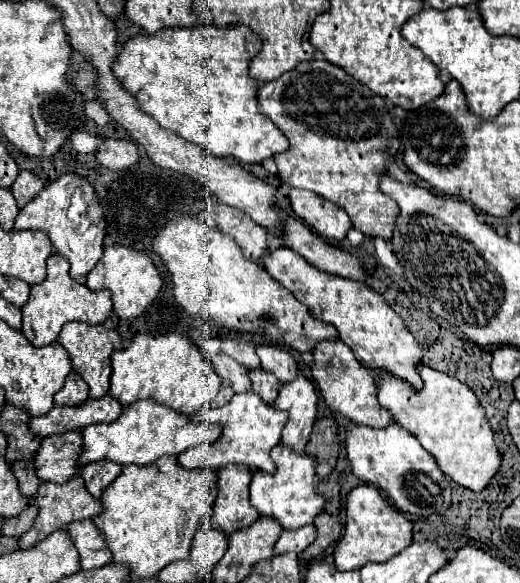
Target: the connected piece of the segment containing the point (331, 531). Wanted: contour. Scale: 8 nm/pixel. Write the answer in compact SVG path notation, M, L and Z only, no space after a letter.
M326 511L316 517L314 525L316 525L316 529L318 529L318 539L304 551L302 563L306 563L306 561L310 561L312 557L320 555L326 547L334 545L334 543L340 539L340 535L342 535L342 521L340 521L338 517L332 517L332 515L326 513Z

